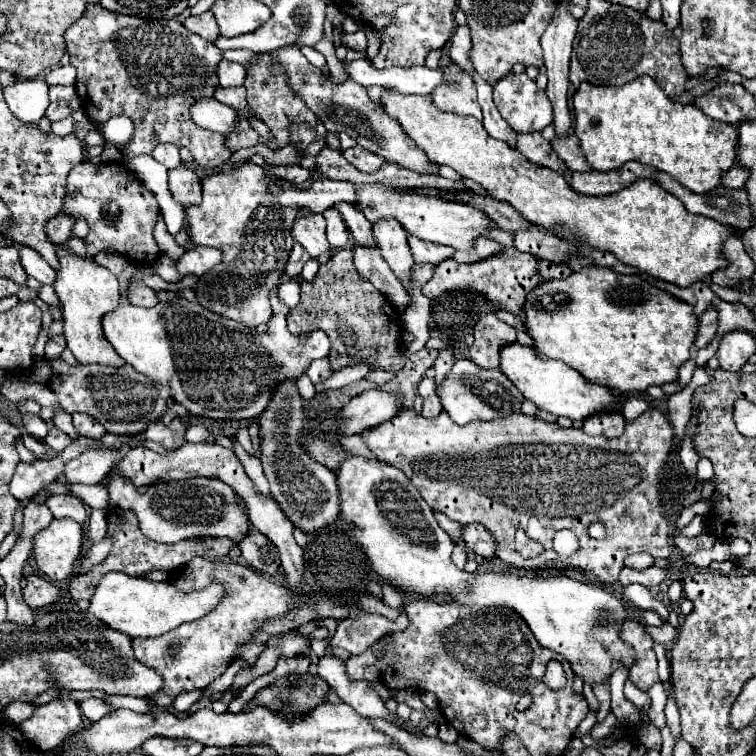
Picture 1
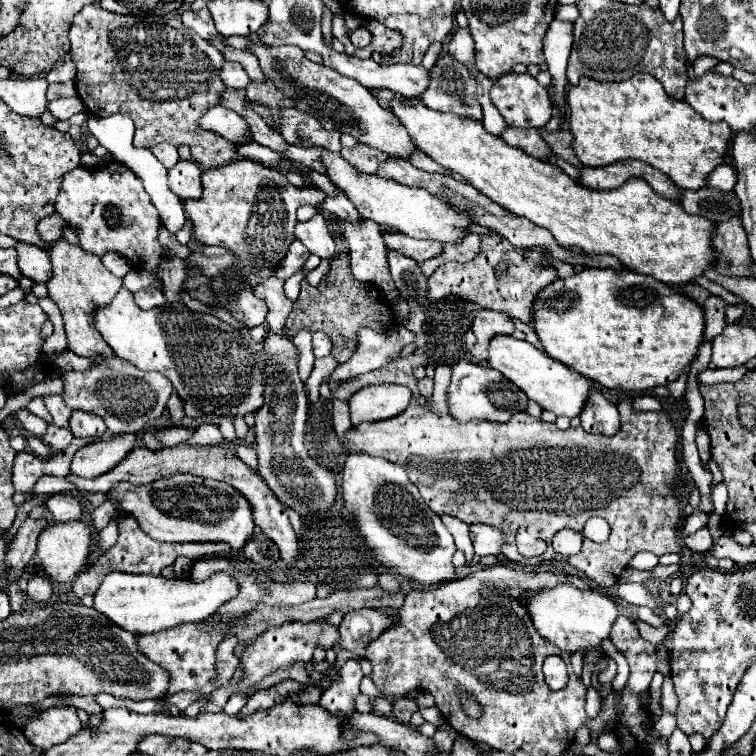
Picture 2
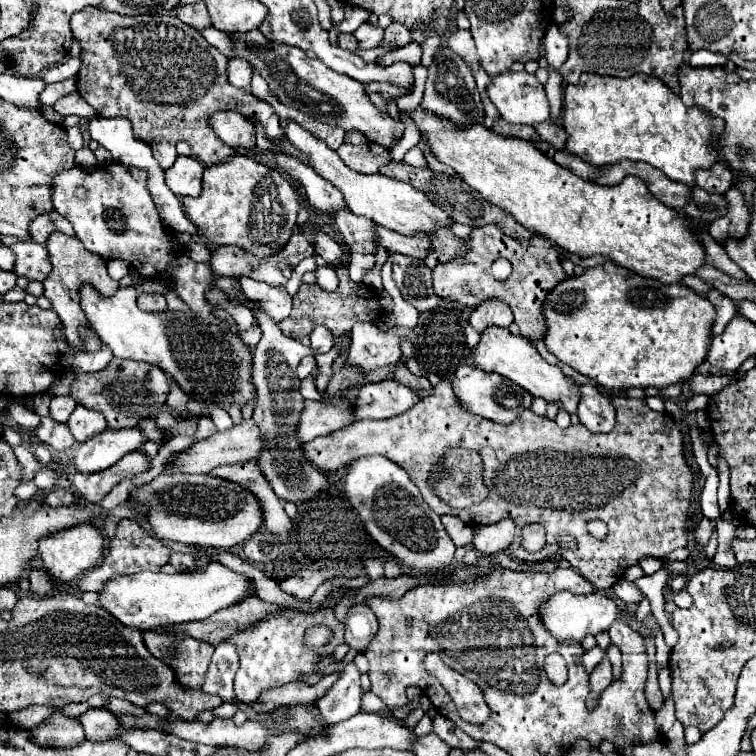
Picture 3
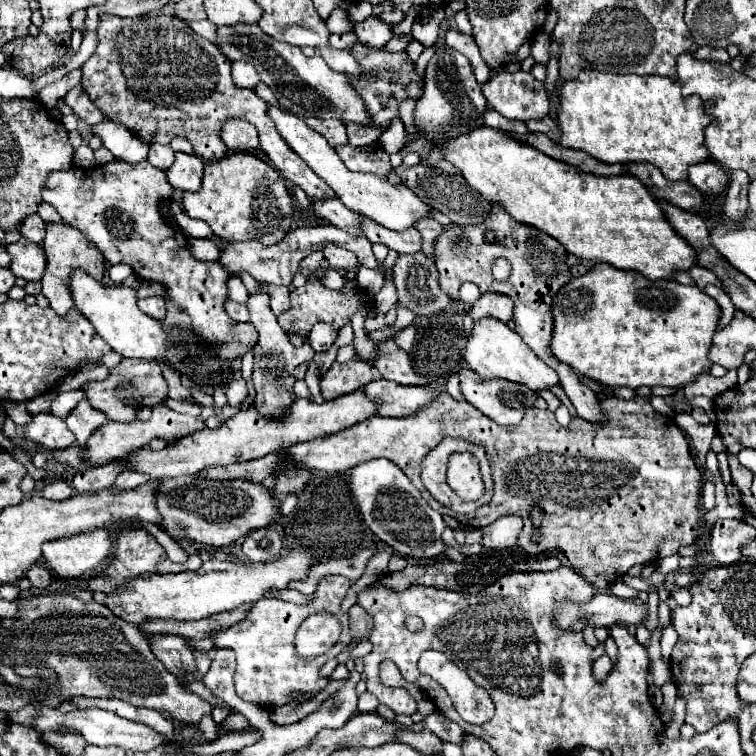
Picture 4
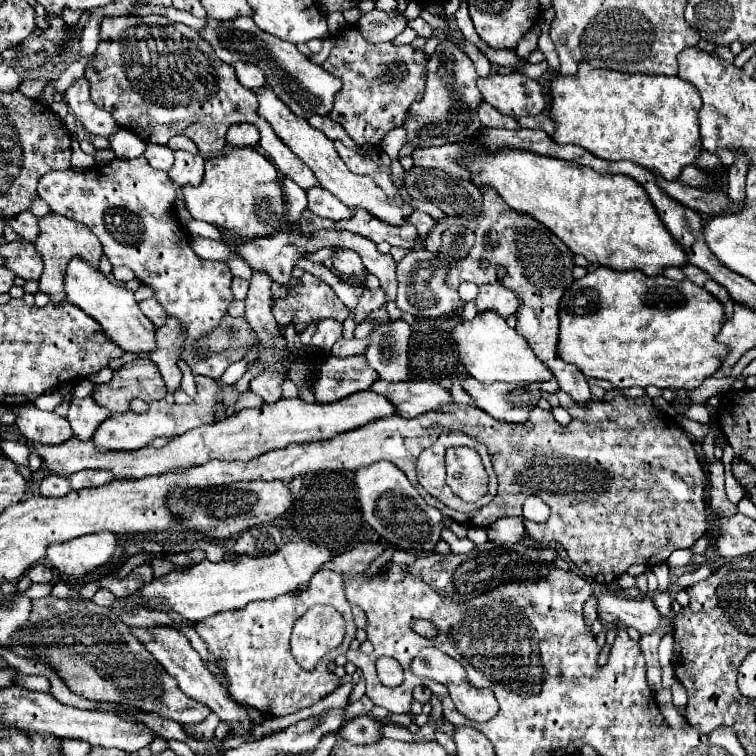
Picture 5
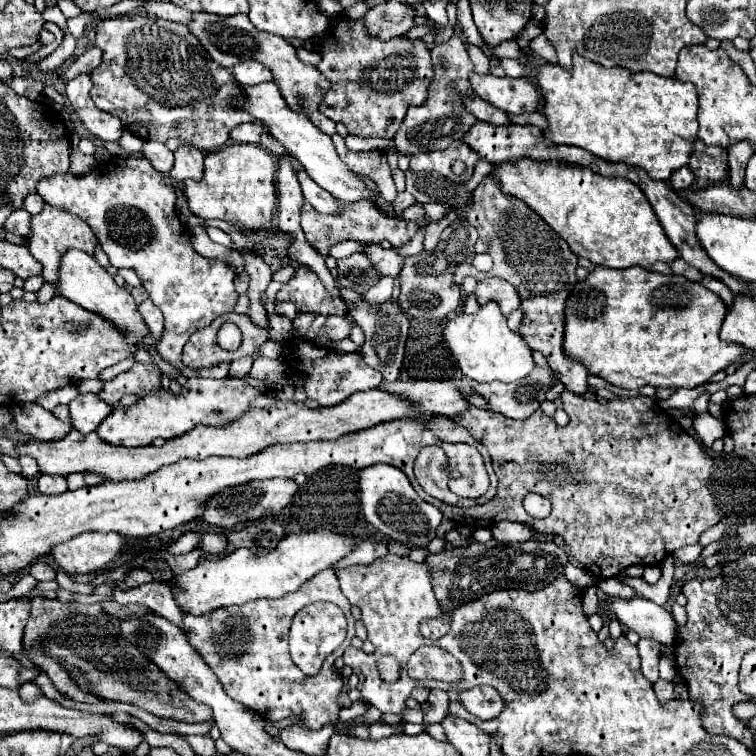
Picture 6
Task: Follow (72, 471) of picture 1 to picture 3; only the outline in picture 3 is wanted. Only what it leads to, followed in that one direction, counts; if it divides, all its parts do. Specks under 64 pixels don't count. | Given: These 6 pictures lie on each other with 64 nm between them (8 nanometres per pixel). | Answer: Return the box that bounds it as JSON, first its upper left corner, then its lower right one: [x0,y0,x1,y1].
[74,426,146,472]

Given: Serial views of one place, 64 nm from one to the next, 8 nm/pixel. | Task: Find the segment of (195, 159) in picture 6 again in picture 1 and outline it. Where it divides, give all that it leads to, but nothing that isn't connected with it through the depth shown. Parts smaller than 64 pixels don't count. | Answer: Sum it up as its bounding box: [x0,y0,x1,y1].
[168,164,202,206]

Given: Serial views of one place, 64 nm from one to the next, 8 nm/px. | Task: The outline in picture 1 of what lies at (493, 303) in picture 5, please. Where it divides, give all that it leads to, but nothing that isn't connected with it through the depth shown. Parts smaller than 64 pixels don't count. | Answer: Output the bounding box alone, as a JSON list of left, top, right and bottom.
[470,312,516,370]

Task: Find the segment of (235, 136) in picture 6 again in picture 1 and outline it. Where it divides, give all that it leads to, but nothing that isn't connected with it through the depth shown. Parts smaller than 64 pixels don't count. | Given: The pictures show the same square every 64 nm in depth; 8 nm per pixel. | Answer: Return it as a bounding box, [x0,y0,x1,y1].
[192,98,236,136]

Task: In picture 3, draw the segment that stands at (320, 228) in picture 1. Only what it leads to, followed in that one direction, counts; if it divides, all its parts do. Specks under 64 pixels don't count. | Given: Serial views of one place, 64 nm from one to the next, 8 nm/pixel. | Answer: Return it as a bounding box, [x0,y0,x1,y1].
[312,230,348,266]

